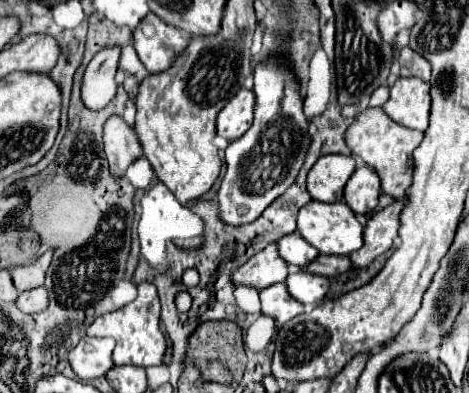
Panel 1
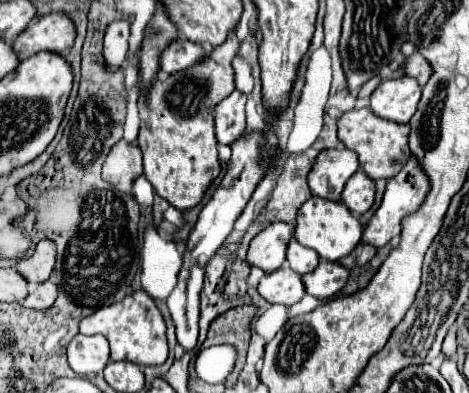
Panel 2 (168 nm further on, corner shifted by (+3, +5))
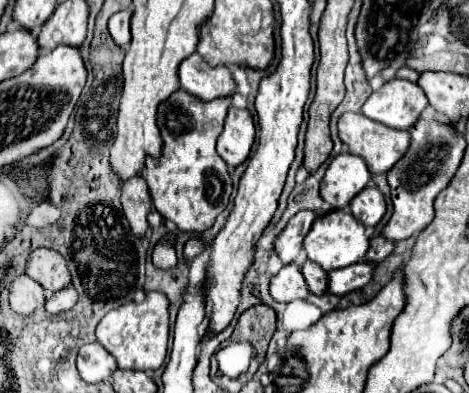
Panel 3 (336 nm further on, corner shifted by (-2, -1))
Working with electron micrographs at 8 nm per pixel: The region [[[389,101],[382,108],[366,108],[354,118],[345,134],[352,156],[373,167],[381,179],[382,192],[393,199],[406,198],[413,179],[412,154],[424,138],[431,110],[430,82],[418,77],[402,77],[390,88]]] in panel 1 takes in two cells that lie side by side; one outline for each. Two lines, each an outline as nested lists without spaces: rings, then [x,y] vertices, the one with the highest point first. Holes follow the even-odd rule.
[[[399,76],[390,89],[389,101],[382,106],[384,113],[398,125],[426,131],[432,102],[430,82]]]
[[[381,107],[366,108],[354,118],[345,134],[345,142],[352,151],[352,156],[361,158],[364,164],[373,167],[381,179],[382,192],[396,200],[406,198],[414,173],[412,154],[423,138],[424,132],[398,125]]]

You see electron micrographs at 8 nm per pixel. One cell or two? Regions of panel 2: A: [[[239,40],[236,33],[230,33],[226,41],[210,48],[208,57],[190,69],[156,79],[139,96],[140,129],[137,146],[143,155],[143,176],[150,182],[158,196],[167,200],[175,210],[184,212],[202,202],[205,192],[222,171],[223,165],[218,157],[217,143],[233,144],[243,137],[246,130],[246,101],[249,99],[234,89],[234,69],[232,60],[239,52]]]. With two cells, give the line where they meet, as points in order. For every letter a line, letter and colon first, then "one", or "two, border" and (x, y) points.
A: two, border (234, 91), (224, 97), (213, 110), (214, 134), (217, 142)

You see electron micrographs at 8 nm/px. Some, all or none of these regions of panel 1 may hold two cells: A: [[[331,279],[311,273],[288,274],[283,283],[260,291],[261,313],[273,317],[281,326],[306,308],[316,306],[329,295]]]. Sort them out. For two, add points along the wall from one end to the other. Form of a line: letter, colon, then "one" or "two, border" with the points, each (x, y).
A: two, border (285, 282), (286, 290), (305, 308)

